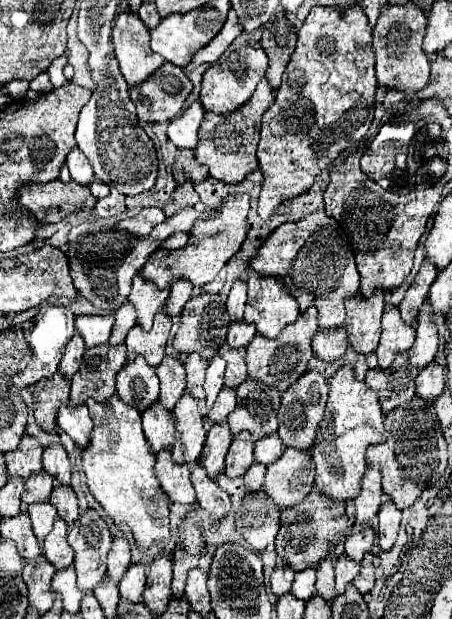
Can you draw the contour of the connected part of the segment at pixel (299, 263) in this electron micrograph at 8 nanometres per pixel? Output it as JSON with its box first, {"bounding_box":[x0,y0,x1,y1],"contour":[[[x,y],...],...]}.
{"bounding_box":[249,210,359,332],"contour":[[[317,210],[299,222],[275,228],[249,260],[249,268],[261,276],[277,276],[297,300],[301,312],[315,304],[319,312],[319,328],[323,332],[335,332],[343,326],[343,302],[359,292],[359,272],[355,268],[349,240],[337,220],[329,218],[323,210]]]}

